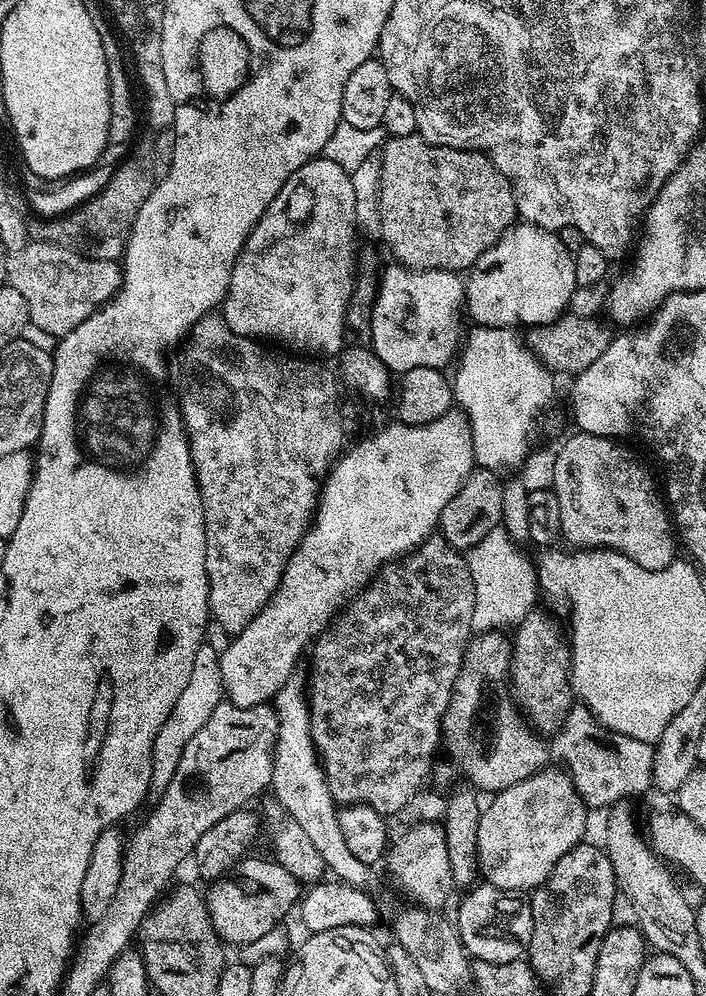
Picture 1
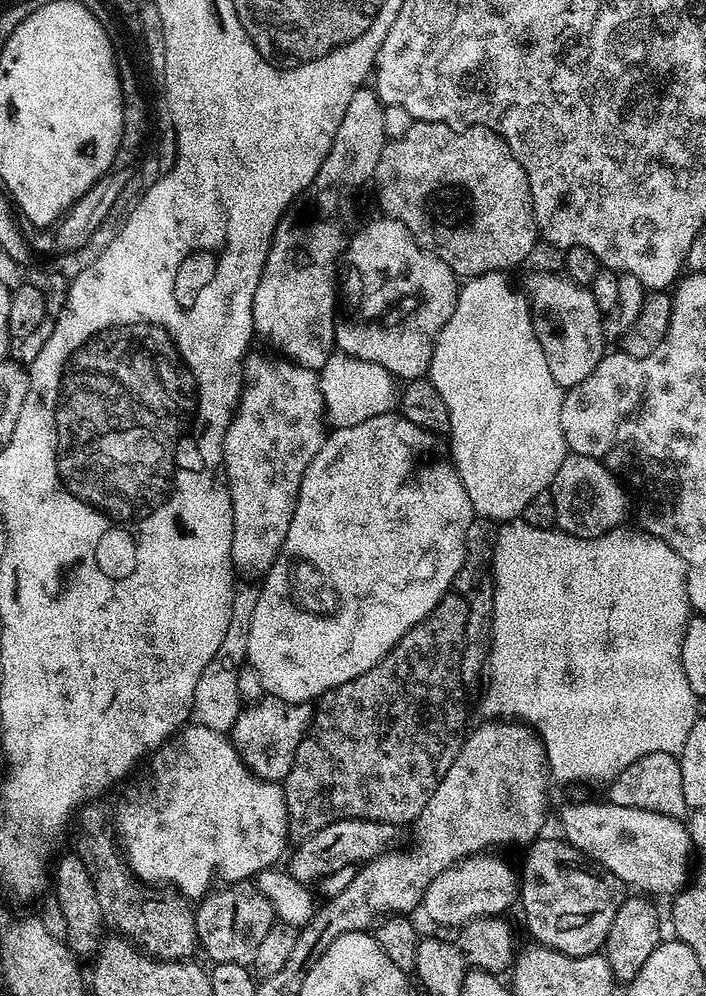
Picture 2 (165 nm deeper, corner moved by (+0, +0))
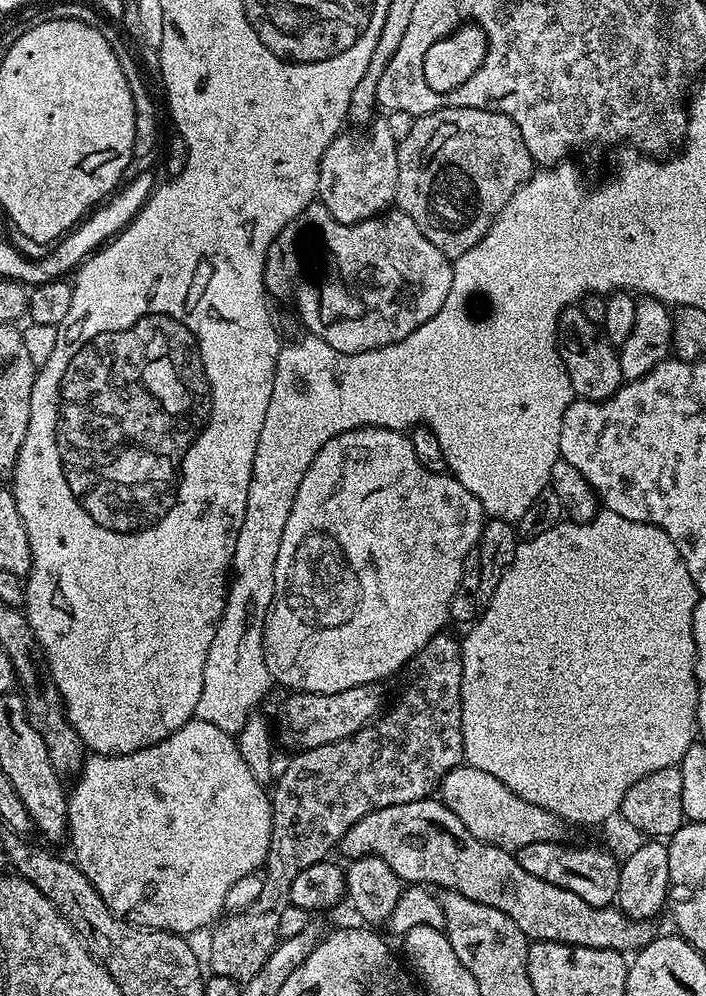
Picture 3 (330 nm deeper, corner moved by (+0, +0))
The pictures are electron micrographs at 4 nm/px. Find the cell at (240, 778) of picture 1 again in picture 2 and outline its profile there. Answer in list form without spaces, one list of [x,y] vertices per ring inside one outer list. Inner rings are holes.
[[[263,698],[256,703],[249,703],[238,714],[232,726],[230,739],[233,747],[248,767],[258,778],[273,782],[282,782],[294,766],[295,756],[300,744],[310,731],[314,719],[311,703],[287,704],[284,700]]]

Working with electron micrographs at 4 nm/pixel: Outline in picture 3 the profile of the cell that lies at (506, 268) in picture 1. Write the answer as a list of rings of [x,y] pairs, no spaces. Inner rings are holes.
[[[568,310],[558,325],[558,347],[573,393],[581,400],[608,400],[625,383],[617,349],[580,312]]]

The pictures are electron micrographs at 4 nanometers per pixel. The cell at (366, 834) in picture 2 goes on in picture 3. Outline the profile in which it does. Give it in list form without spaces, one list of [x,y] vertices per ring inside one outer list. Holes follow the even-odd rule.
[[[436,798],[386,806],[382,810],[366,814],[366,818],[354,822],[354,826],[346,830],[338,848],[348,855],[349,861],[356,860],[360,856],[380,856],[382,862],[386,862],[386,866],[390,866],[390,870],[394,870],[394,874],[398,874],[401,881],[409,885],[431,886],[436,890],[457,892],[466,898],[474,898],[474,902],[482,902],[482,906],[494,906],[494,910],[502,910],[502,914],[509,916],[514,926],[518,926],[518,930],[522,930],[522,934],[532,942],[545,940],[635,954],[641,948],[645,948],[651,940],[655,940],[658,935],[658,929],[655,928],[652,920],[631,920],[616,906],[595,908],[578,894],[557,884],[546,882],[544,877],[530,874],[530,870],[522,870],[513,853],[474,838],[474,834],[470,834],[470,830],[466,830],[466,826],[458,822],[458,816]]]

